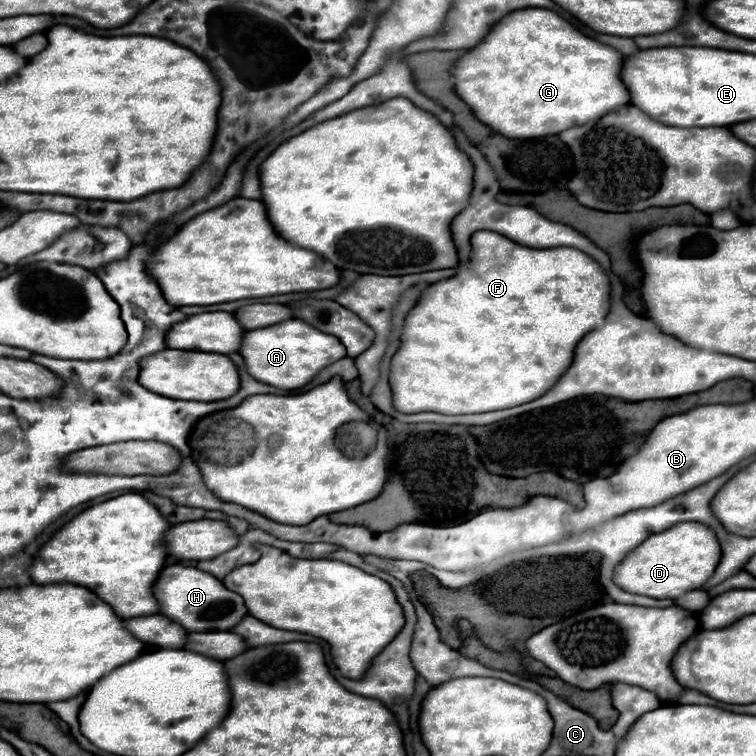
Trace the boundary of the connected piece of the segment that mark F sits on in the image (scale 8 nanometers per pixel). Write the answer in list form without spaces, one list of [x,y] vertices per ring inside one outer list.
[[[476,231],[470,239],[470,245],[472,245],[472,253],[470,253],[468,265],[462,267],[454,277],[428,285],[426,291],[422,293],[420,301],[416,303],[416,307],[410,309],[410,313],[404,319],[400,347],[398,347],[396,355],[392,357],[390,379],[388,379],[388,383],[392,387],[392,395],[394,395],[394,407],[400,413],[420,413],[420,411],[434,411],[434,413],[442,413],[442,415],[486,413],[486,411],[508,409],[508,407],[516,407],[516,405],[534,401],[540,395],[544,395],[560,379],[560,375],[572,363],[576,343],[588,331],[592,331],[606,317],[606,313],[610,309],[610,281],[608,281],[606,273],[600,269],[600,265],[592,257],[584,255],[578,249],[572,249],[572,247],[530,249],[530,247],[516,245],[514,241],[510,241],[504,235],[494,233],[494,231]]]

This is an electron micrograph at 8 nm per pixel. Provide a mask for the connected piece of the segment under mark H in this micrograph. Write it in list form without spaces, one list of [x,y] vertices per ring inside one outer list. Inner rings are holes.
[[[170,563],[158,573],[152,593],[160,605],[160,613],[168,615],[168,619],[180,623],[190,633],[228,631],[248,613],[244,607],[244,599],[234,591],[228,591],[222,585],[222,581],[218,581],[214,575],[208,575],[206,571],[180,563]]]

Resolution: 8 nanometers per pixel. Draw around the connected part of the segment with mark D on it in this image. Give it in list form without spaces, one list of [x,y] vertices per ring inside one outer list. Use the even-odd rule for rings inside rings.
[[[678,523],[668,531],[650,535],[638,549],[630,551],[630,555],[616,565],[612,581],[628,593],[648,595],[654,599],[676,599],[678,595],[706,583],[718,561],[720,545],[708,527],[702,527],[700,523]]]

